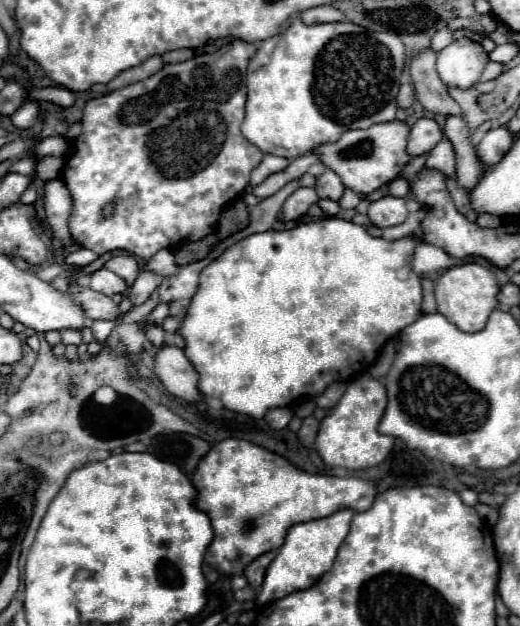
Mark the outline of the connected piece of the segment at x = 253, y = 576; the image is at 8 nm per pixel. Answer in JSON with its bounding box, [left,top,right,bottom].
[244,551,276,591]

